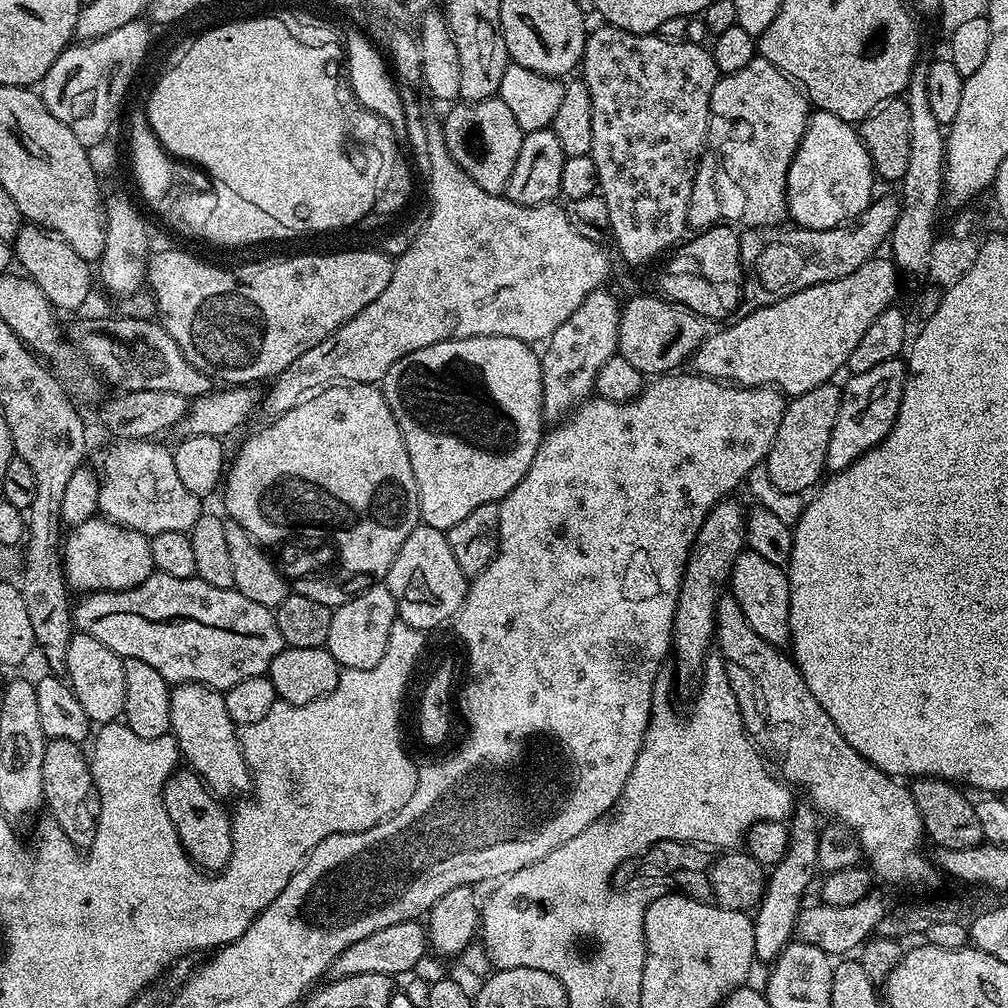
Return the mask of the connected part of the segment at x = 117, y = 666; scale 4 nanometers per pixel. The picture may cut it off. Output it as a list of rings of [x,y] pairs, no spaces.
[[[77,631],[72,637],[66,665],[66,683],[78,702],[82,702],[82,710],[86,710],[93,725],[111,724],[123,717],[126,702],[124,660],[114,654],[110,646],[102,646],[102,642],[98,642],[98,638],[94,638],[89,632]]]

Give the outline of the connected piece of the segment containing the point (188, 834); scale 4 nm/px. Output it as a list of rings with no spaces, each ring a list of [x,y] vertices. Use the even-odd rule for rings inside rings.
[[[187,766],[181,767],[164,786],[166,814],[170,814],[170,822],[174,822],[184,853],[197,868],[208,874],[223,872],[232,857],[232,818],[229,809],[224,809],[220,804],[223,803],[204,785],[203,778]]]

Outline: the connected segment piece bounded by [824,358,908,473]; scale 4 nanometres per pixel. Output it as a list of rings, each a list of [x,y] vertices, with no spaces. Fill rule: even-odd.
[[[903,359],[887,360],[865,372],[849,375],[848,381],[843,381],[838,406],[838,418],[834,422],[834,434],[830,434],[830,446],[826,446],[825,469],[829,473],[840,472],[848,468],[862,454],[866,454],[874,446],[878,446],[890,434],[894,422],[898,418],[898,410],[904,393],[904,380],[908,377],[908,369]]]

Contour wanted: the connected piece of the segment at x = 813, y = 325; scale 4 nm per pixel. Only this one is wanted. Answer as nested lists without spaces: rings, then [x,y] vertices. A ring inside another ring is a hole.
[[[880,259],[866,261],[845,277],[798,290],[764,308],[751,310],[748,316],[724,326],[729,328],[705,335],[690,361],[691,367],[696,367],[695,375],[746,388],[771,386],[788,398],[829,383],[835,377],[832,375],[847,365],[854,346],[866,334],[866,326],[882,310],[897,303],[901,273],[891,259]]]

